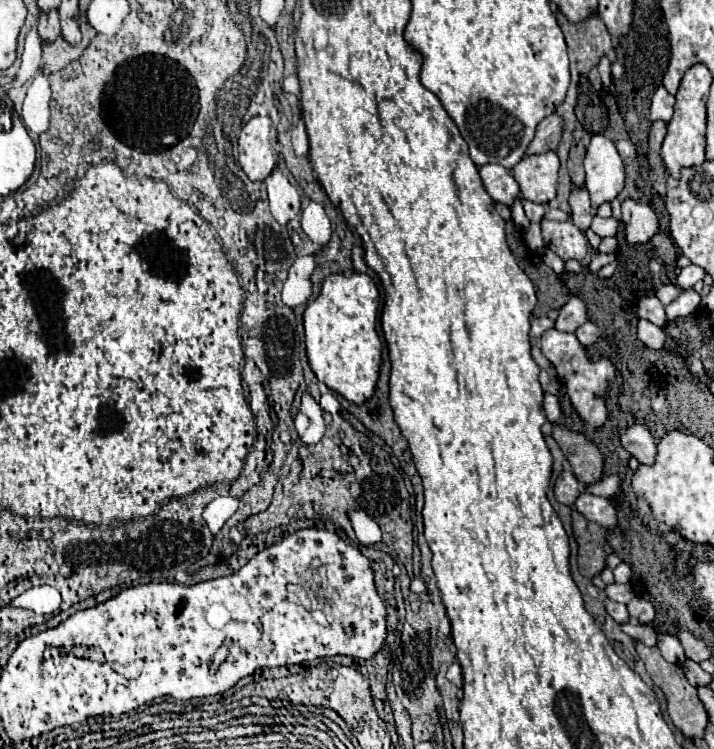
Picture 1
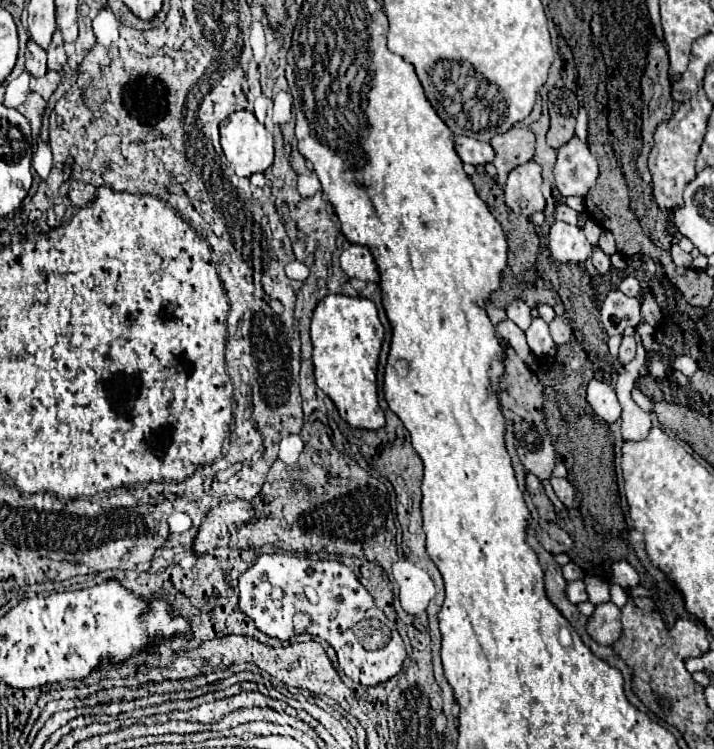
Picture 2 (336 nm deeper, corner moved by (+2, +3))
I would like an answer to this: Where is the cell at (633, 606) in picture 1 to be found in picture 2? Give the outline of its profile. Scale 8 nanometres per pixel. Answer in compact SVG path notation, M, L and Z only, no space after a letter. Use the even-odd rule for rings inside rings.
M611 601L599 603L593 615L589 617L585 629L591 635L591 639L597 641L599 645L613 645L623 633L619 617L621 617L621 609L617 605L613 605Z

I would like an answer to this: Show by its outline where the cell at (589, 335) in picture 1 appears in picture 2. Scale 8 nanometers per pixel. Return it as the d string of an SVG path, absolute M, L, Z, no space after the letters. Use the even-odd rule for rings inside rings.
M555 317L551 323L549 323L549 331L551 331L551 337L557 345L563 345L571 339L571 327L567 323L565 317Z

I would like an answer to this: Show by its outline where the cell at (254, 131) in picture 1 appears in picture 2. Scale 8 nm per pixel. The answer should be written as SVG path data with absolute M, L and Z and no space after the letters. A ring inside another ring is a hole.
M235 111L221 123L221 149L239 177L251 177L253 173L263 173L273 163L273 137L267 133L253 113Z

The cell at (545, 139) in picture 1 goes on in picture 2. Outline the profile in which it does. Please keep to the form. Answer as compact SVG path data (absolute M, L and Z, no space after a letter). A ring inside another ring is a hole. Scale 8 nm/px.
M517 125L513 129L509 129L507 133L495 135L491 139L491 147L495 149L495 159L493 165L497 167L497 179L495 183L499 187L505 187L507 175L533 159L535 153L535 135L525 127L525 125Z

